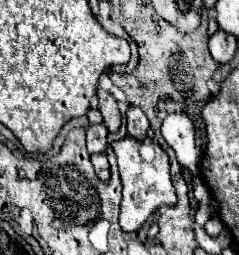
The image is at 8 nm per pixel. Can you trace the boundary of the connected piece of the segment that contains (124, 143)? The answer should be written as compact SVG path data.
M124 138L112 142L112 150L118 160L118 172L122 182L122 204L120 204L120 226L124 232L136 232L158 206L176 204L176 192L170 182L170 162L168 154L147 138L138 142L134 138Z

